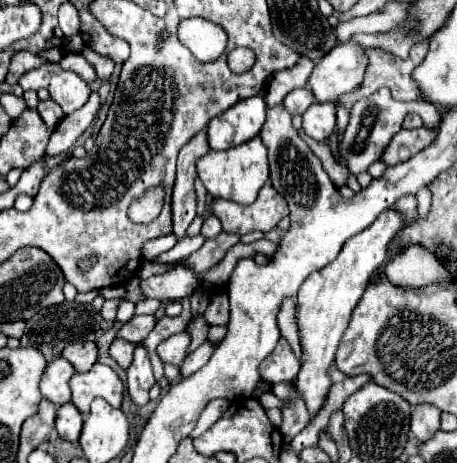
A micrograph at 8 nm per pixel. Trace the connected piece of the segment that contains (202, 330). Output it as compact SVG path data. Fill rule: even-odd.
M194 317L188 325L188 333L192 335L192 347L188 351L194 351L196 347L200 347L200 343L206 341L206 335L208 335L208 325L204 323L202 317Z

